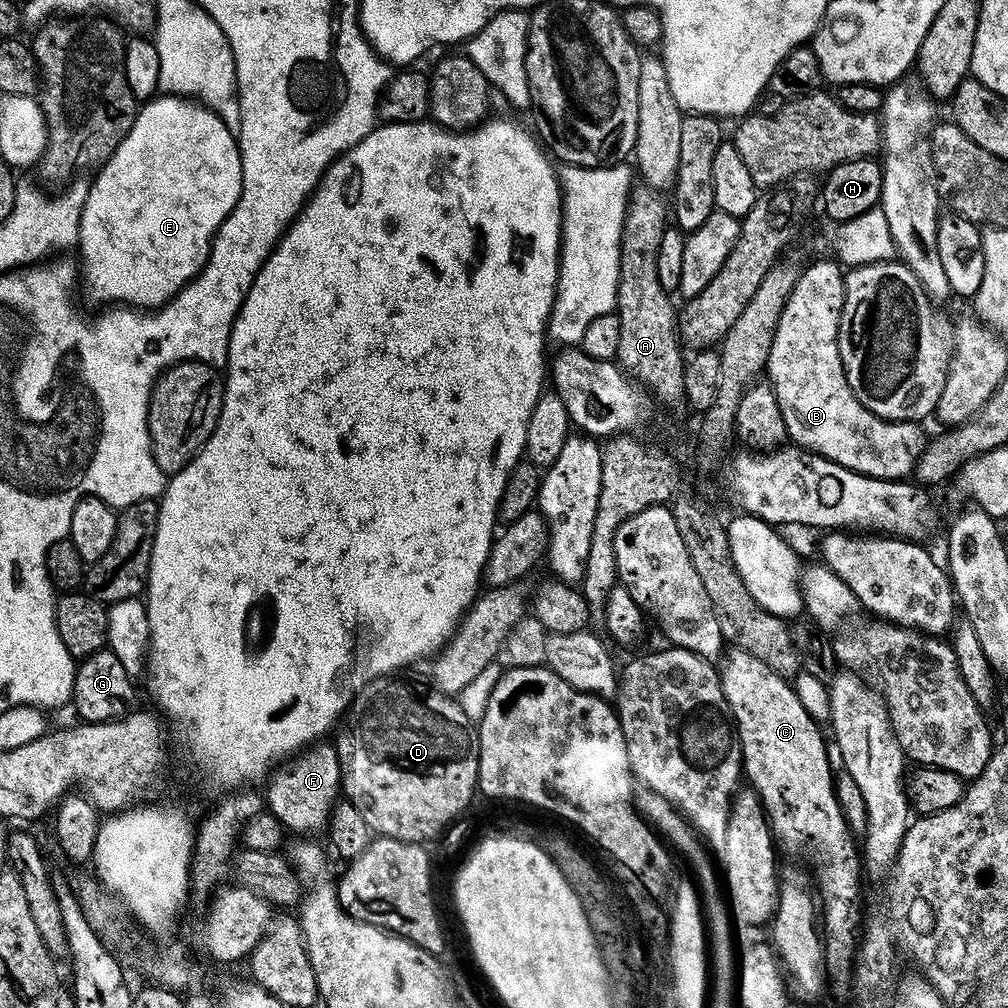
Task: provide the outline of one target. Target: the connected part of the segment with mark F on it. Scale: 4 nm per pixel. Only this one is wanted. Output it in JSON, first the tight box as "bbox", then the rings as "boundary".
{"bbox":[266,742,342,838],"boundary":[[[328,742],[317,743],[301,752],[287,766],[281,767],[271,777],[270,783],[266,804],[271,814],[281,822],[286,821],[289,833],[300,832],[296,834],[304,838],[315,837],[315,832],[323,828],[325,831],[331,825],[332,812],[342,796],[339,751],[333,745],[331,748]]]}

